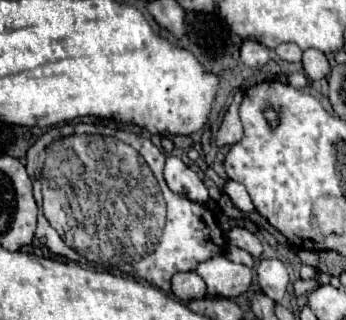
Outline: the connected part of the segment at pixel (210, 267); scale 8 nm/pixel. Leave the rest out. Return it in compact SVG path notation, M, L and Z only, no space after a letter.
M224 254L200 262L196 272L204 278L208 286L208 296L236 298L248 290L248 266L234 264L226 260Z

